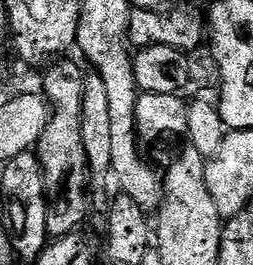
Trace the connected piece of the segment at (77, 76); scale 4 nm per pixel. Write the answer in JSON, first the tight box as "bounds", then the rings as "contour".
{"bounds":[34,58,90,238],"contour":[[[60,58],[47,65],[44,76],[44,88],[42,95],[51,107],[51,116],[45,132],[34,147],[34,153],[40,160],[42,174],[44,175],[46,206],[46,230],[49,237],[59,238],[69,236],[71,232],[81,227],[80,223],[88,216],[88,188],[90,189],[90,177],[88,163],[82,146],[82,90],[84,89],[85,69],[82,70],[69,58]]]}

